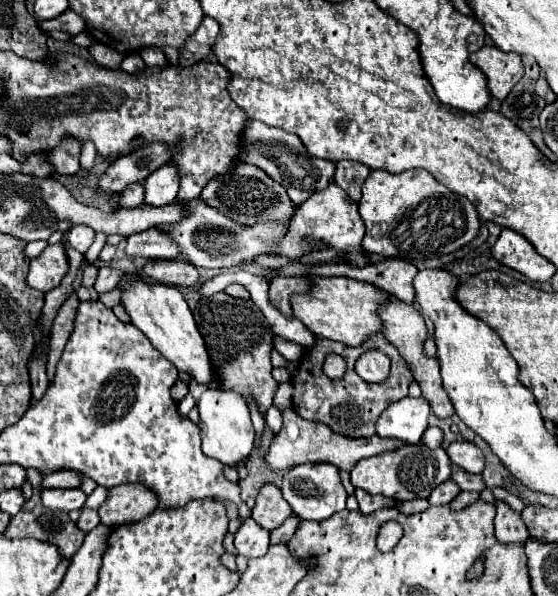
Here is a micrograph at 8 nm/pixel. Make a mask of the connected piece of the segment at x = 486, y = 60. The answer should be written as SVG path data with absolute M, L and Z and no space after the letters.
M483 47L477 53L471 53L469 61L485 73L489 91L499 101L503 101L523 77L521 57L517 53L503 53L497 47Z

